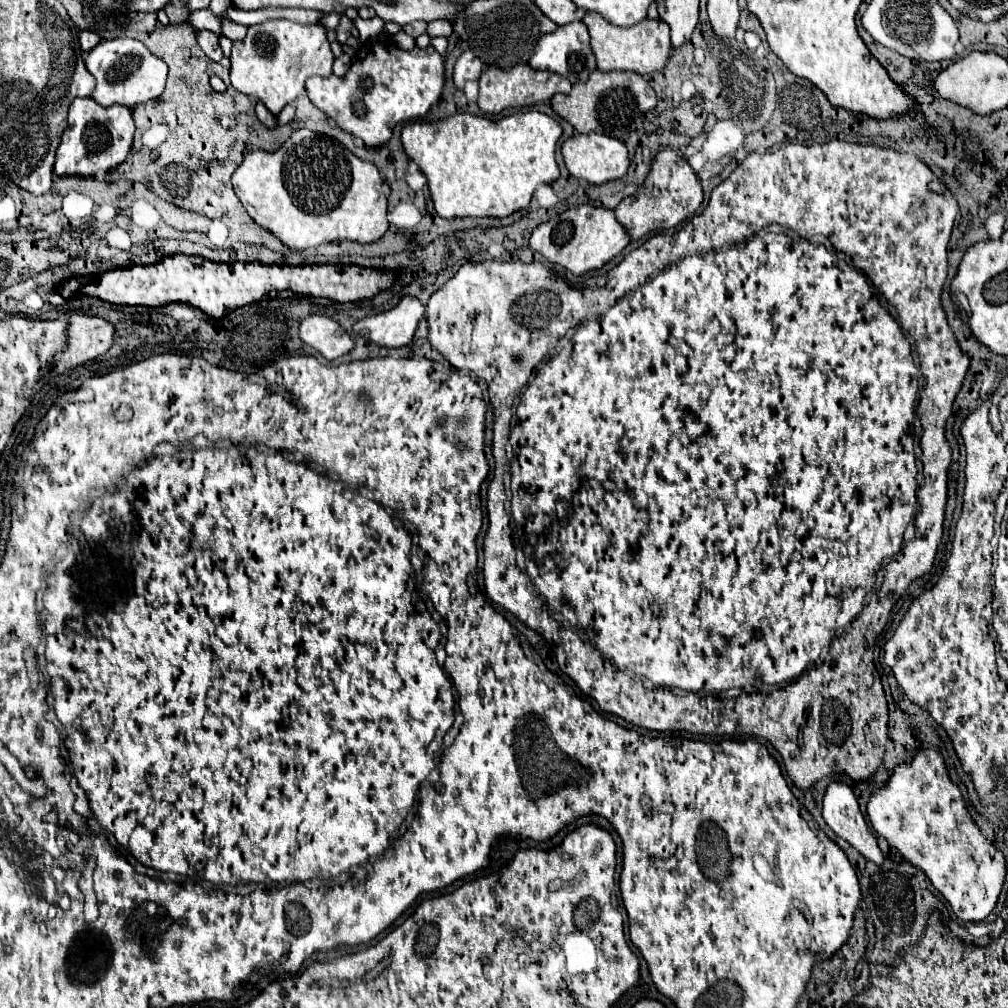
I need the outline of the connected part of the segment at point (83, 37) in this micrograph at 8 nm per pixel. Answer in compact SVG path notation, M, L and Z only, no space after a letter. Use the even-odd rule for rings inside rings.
M82 31L82 33L80 33L80 45L82 45L82 51L94 49L98 43L100 43L100 35L98 35L98 33L94 33L94 31Z

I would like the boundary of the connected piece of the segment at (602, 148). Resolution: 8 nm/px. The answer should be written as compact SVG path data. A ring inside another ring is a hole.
M576 133L568 141L564 141L562 155L564 155L564 163L566 163L568 171L576 179L582 179L582 181L592 183L592 185L602 185L602 183L620 179L630 167L626 145L620 139L614 139L614 137L608 137L608 135L600 135L600 133L586 133L586 135Z

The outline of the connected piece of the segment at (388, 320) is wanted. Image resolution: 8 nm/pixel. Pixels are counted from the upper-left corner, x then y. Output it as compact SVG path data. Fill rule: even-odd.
M404 297L394 309L360 319L354 325L354 331L358 333L364 329L368 339L382 347L404 347L412 341L422 315L424 305L416 297Z

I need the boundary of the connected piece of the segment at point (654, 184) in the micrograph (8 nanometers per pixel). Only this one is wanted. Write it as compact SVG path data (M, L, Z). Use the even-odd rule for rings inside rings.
M662 149L662 153L656 155L652 169L642 185L642 191L634 197L626 197L616 207L616 219L626 229L632 241L642 239L654 229L674 229L682 221L688 221L702 205L702 187L692 171L692 167L686 163L682 153L674 149Z

